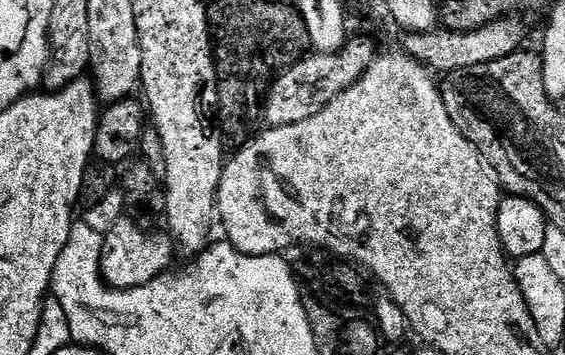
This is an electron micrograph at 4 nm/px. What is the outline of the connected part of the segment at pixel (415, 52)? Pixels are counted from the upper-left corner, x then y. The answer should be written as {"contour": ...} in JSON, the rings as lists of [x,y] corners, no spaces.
{"contour":[[[519,17],[497,19],[489,25],[481,26],[479,30],[459,34],[457,31],[434,29],[432,31],[410,32],[404,36],[404,52],[419,60],[430,70],[437,73],[449,74],[472,65],[485,64],[487,61],[498,60],[499,57],[509,56],[524,46],[525,22]]]}

